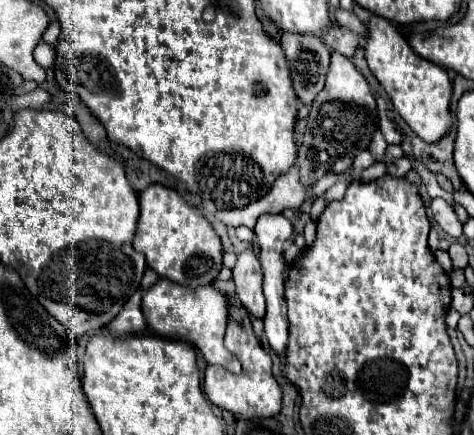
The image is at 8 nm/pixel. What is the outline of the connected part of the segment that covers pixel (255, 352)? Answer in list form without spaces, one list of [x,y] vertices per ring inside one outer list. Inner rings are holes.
[[[235,295],[229,297],[229,325],[227,325],[227,335],[225,335],[225,347],[231,353],[237,353],[237,359],[241,361],[243,371],[239,375],[233,375],[231,371],[219,365],[209,365],[205,371],[205,381],[203,381],[203,391],[207,399],[213,405],[225,411],[231,411],[233,415],[243,417],[243,419],[275,417],[281,411],[283,393],[271,373],[271,357],[265,353],[259,339],[253,335],[251,315],[247,313],[247,309],[243,309],[243,305],[239,305],[239,297]]]

